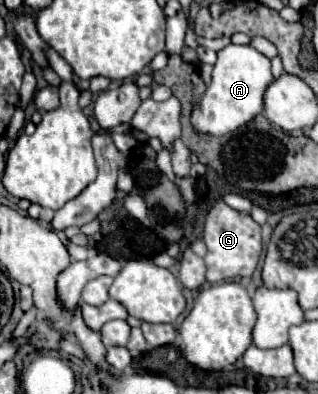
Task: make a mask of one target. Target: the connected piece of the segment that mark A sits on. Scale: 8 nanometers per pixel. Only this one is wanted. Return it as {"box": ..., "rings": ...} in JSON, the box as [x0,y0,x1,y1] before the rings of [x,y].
{"box":[192,44,272,136],"rings":[[[230,44],[218,52],[218,62],[214,64],[212,82],[208,84],[204,96],[192,108],[192,128],[198,134],[226,136],[236,128],[248,124],[264,108],[264,92],[272,84],[270,60],[254,50],[252,46]]]}

